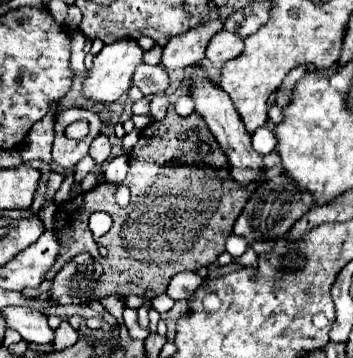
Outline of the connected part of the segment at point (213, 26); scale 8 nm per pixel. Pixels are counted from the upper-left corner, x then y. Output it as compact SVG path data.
M208 20L208 24L198 24L188 32L172 38L164 46L160 64L168 70L180 70L198 64L204 58L204 50L208 42L222 28L224 28L224 20Z

